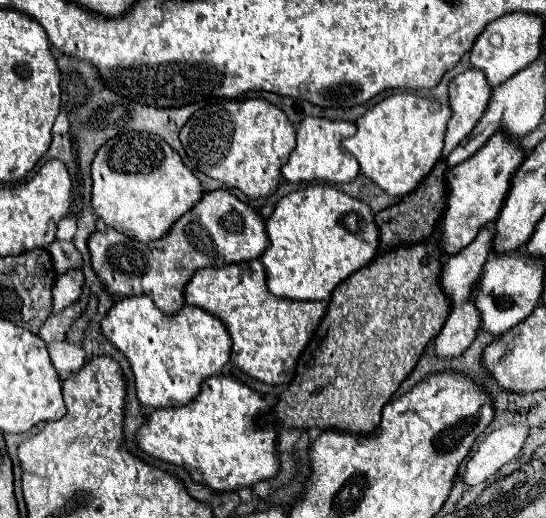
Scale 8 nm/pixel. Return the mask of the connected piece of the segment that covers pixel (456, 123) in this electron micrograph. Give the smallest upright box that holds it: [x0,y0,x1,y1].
[444,68,492,158]

